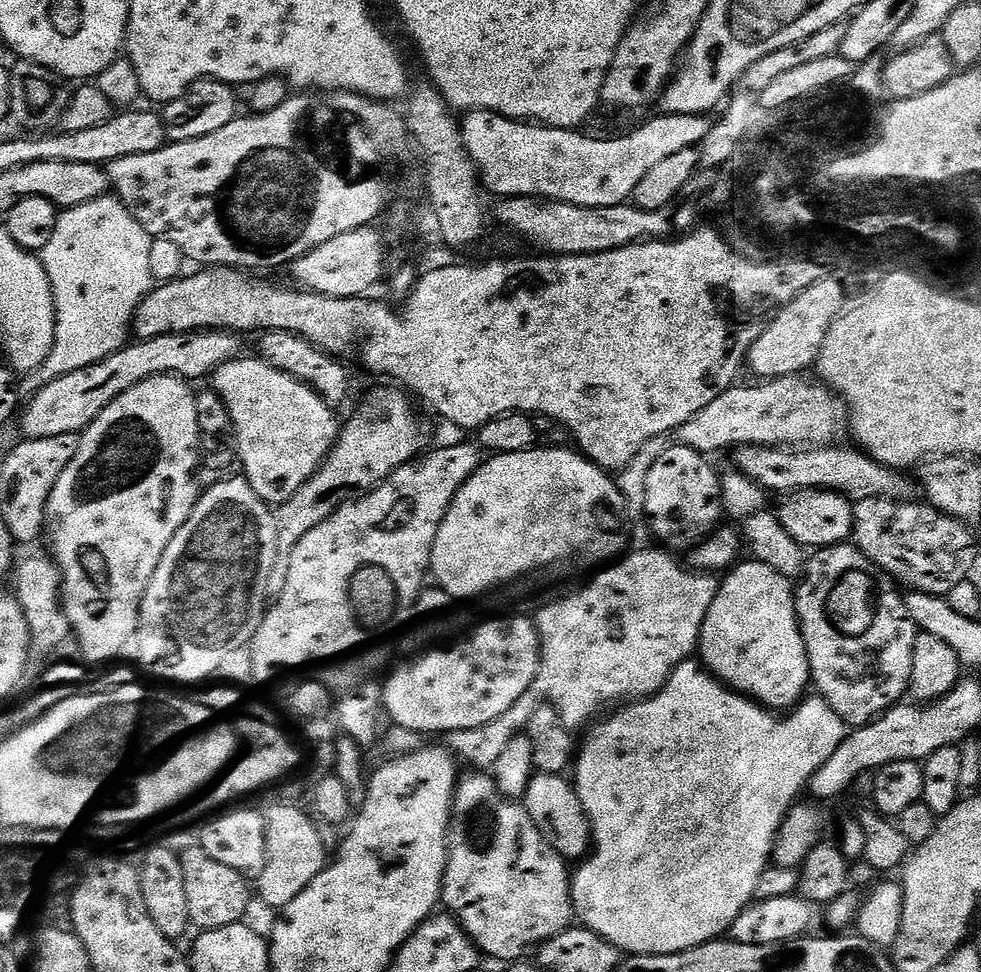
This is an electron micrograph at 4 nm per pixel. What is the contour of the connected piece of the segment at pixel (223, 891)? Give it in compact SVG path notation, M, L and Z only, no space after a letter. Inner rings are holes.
M193 846L188 853L183 853L184 873L186 874L186 894L190 898L190 918L197 929L207 930L210 928L221 928L231 924L241 923L245 919L248 907L254 900L254 892L248 889L249 877L242 875L238 870L230 870L230 866L222 866L222 862L214 862L210 854L206 854L204 849Z

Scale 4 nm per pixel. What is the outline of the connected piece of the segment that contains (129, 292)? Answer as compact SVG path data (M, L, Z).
M112 194L86 202L82 206L65 208L57 215L54 238L46 242L42 253L56 311L54 346L46 362L42 362L38 370L27 373L19 381L21 393L31 394L42 390L42 386L54 382L58 377L74 374L74 370L82 370L86 366L102 362L126 347L134 328L136 307L154 287L150 274L150 246L153 239L146 230L142 230L142 226L138 226L134 214L130 214L123 202Z

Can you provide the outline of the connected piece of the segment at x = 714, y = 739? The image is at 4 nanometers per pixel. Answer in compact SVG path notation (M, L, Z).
M696 658L682 661L674 674L670 674L666 686L660 692L655 692L646 700L625 703L613 712L616 713L609 720L601 719L587 729L588 737L579 745L574 761L576 793L586 810L588 821L592 823L590 855L577 867L581 867L577 872L575 869L572 876L572 906L575 915L583 927L606 938L606 942L619 948L621 953L633 956L674 954L721 939L744 913L745 908L753 903L758 882L770 866L782 822L788 817L792 805L801 799L800 791L803 788L805 791L811 785L812 775L824 765L826 758L830 758L830 754L834 754L834 750L838 750L838 746L842 746L846 726L819 694L809 695L787 714L777 714L763 704L732 691Z

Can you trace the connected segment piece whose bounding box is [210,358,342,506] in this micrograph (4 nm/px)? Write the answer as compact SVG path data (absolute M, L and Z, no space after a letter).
M237 358L218 366L210 377L211 391L217 392L230 410L230 418L238 430L238 446L242 458L243 477L249 486L270 506L286 502L320 468L329 450L336 445L341 421L336 421L333 405L327 404L309 384L295 380L290 374L267 364L265 360Z

